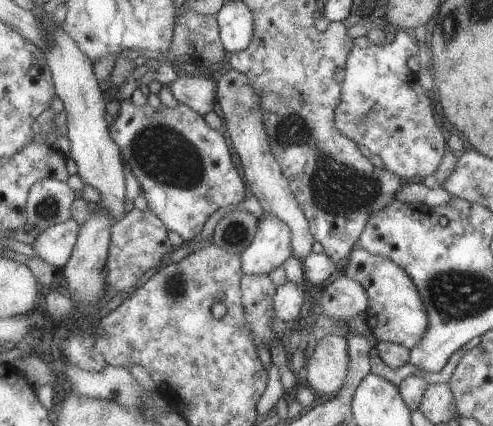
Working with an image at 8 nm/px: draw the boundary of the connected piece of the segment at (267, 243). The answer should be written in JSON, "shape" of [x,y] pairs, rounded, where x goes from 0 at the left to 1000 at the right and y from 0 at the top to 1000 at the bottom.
{"shape":[[[533,495],[505,577],[485,596],[497,646],[544,646],[592,596],[586,533],[558,505]]]}

